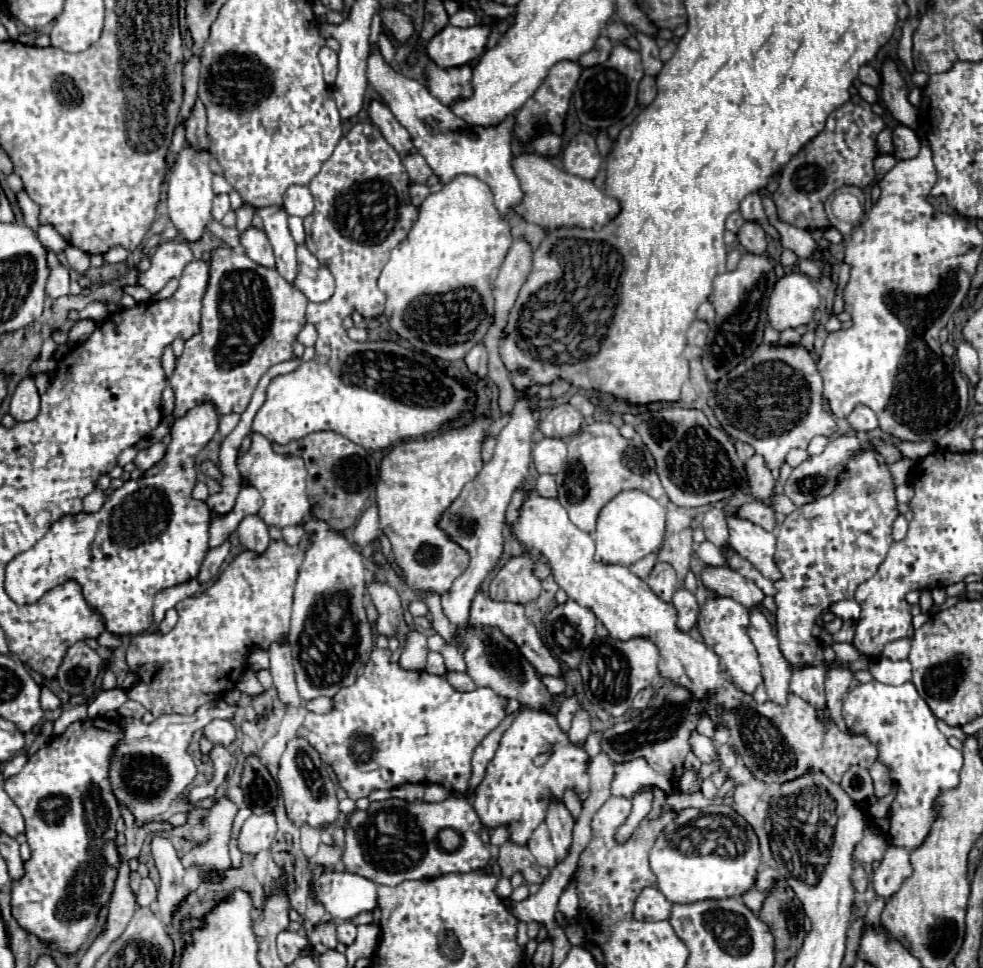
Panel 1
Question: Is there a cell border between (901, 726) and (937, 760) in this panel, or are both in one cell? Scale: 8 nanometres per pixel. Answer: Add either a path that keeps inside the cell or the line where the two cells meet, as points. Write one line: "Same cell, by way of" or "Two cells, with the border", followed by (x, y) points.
Same cell, by way of (916, 734), (927, 755)

